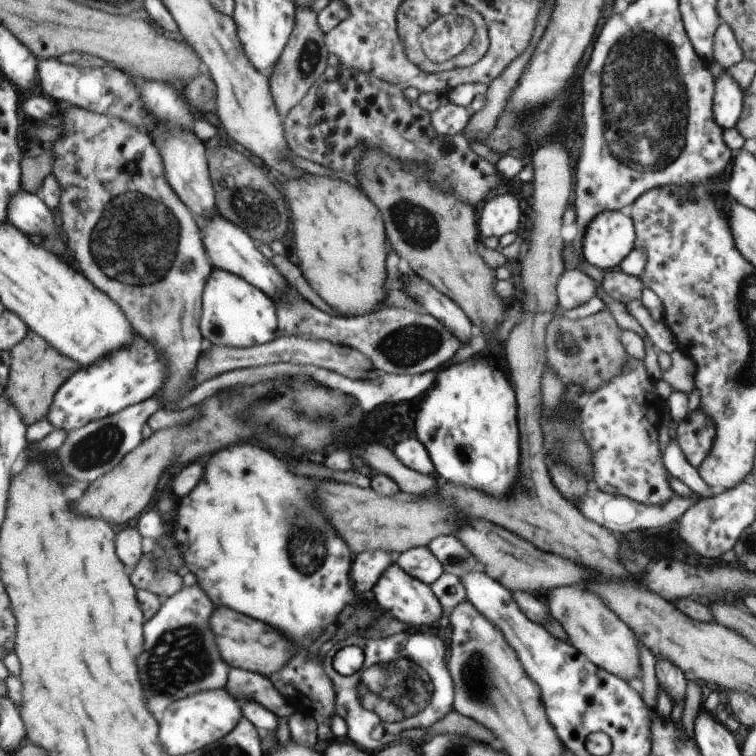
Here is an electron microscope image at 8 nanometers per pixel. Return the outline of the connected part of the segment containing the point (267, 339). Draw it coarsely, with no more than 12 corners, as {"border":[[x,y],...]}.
{"border":[[215,270],[202,292],[203,338],[249,348],[281,335],[274,301]]}

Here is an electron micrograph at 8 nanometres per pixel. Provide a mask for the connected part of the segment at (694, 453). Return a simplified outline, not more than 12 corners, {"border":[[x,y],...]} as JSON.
{"border":[[698,408],[677,424],[675,442],[697,468],[714,444],[711,418]]}

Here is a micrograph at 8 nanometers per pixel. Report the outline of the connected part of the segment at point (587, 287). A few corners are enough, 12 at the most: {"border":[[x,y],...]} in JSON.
{"border":[[564,269],[555,285],[556,304],[569,310],[599,292],[579,269]]}

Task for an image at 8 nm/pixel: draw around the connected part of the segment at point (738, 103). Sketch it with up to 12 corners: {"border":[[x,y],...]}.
{"border":[[724,72],[715,80],[714,121],[741,118],[743,93]]}

